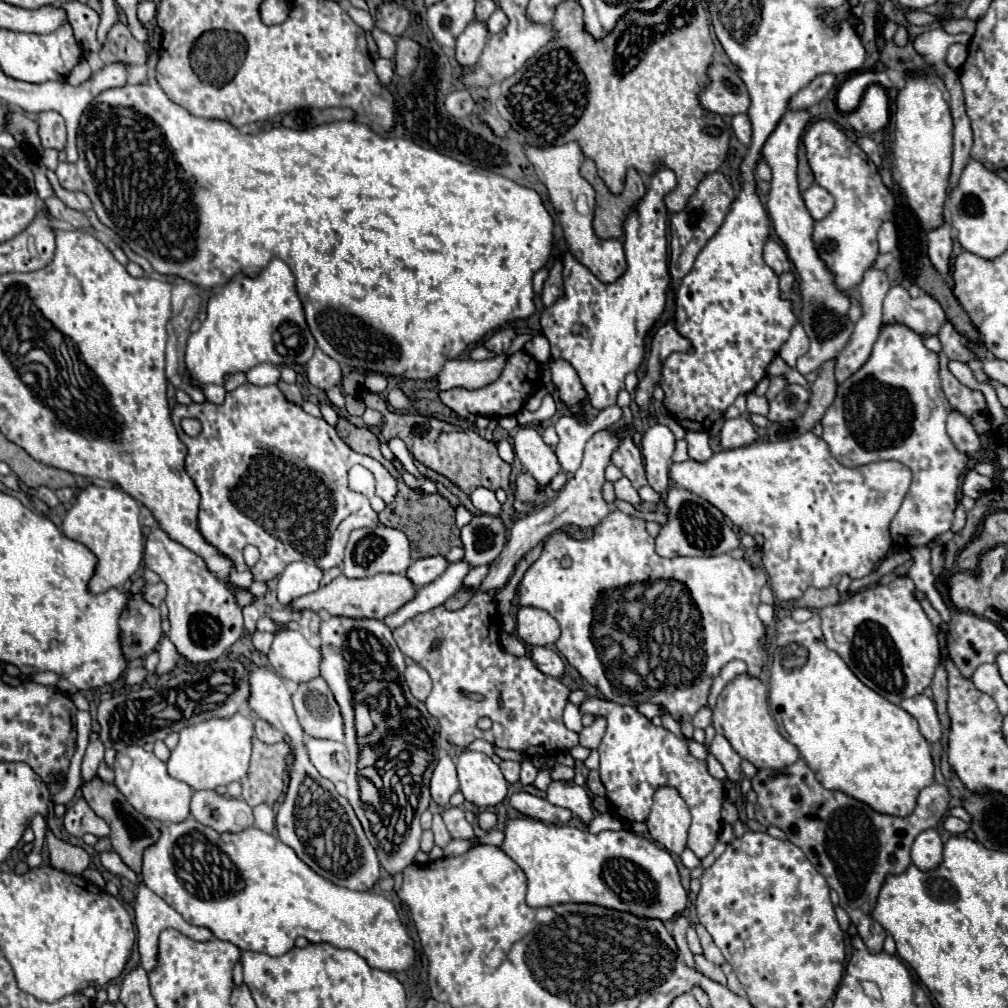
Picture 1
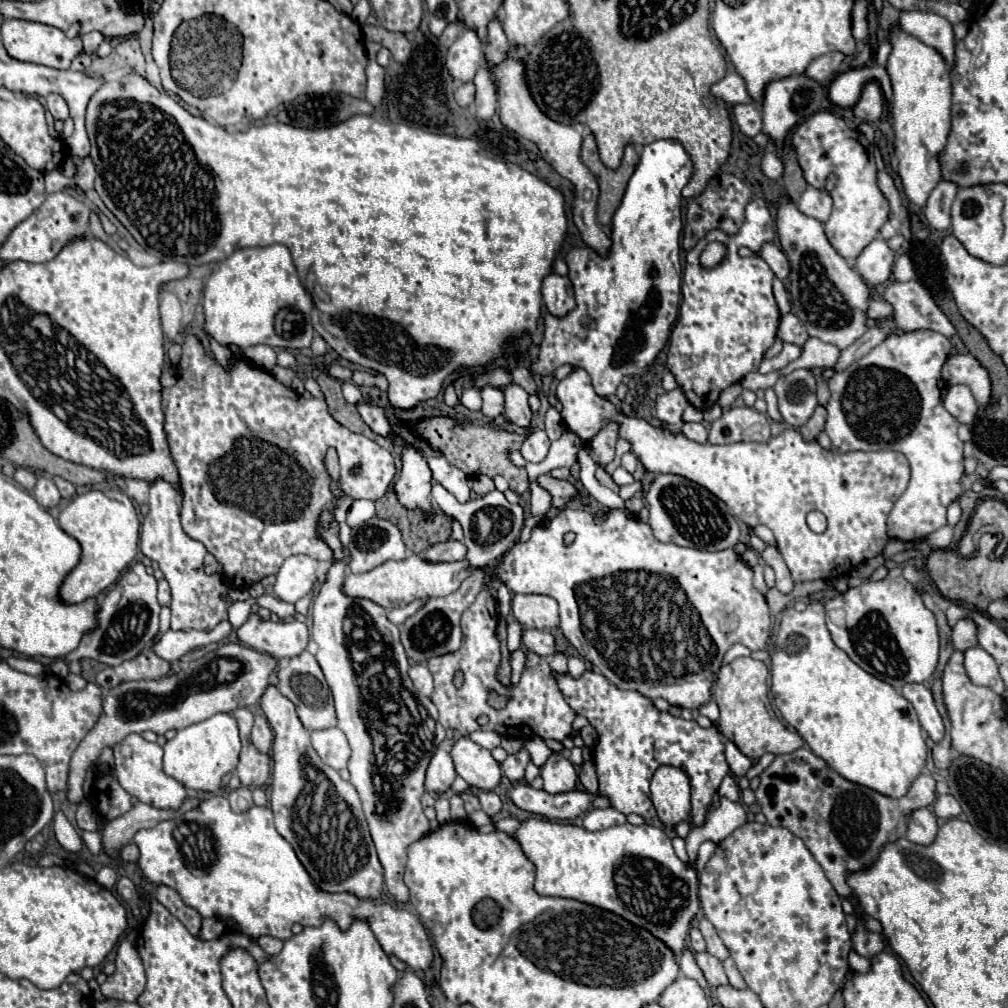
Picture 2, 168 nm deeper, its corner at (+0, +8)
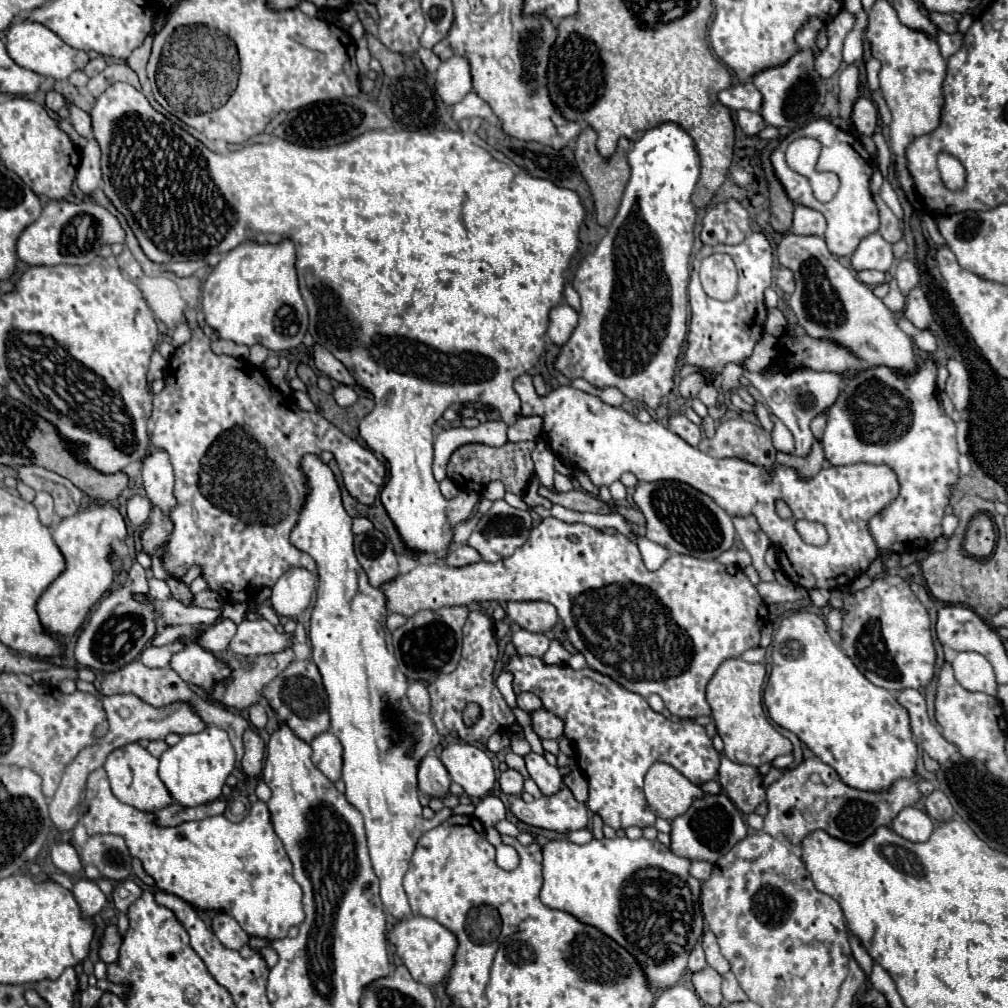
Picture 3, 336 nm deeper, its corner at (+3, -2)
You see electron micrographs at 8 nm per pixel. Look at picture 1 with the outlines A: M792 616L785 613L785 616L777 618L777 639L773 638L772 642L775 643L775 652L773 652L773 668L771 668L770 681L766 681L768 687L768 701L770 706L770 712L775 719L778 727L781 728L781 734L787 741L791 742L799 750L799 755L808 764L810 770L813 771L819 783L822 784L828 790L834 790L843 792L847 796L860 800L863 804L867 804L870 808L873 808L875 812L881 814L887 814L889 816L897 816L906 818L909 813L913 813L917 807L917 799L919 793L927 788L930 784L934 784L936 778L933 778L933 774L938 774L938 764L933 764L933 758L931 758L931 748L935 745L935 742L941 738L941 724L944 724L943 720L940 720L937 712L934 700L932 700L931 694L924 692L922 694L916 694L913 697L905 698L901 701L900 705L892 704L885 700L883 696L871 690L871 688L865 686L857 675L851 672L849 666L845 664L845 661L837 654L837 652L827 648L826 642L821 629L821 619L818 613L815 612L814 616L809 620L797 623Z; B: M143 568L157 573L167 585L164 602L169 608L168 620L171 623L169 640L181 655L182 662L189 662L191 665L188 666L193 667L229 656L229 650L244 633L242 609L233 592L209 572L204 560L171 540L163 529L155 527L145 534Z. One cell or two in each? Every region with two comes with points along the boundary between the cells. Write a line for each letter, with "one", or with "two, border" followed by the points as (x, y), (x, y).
A: two, border (899, 706), (916, 721), (919, 731), (932, 744)
B: one

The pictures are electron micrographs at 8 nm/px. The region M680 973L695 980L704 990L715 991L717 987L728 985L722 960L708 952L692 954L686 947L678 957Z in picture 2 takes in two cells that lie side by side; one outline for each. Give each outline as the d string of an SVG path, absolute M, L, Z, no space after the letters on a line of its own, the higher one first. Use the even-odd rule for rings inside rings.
M687 947L684 948L683 953L678 957L678 964L682 975L695 980L704 990L709 990L705 977L703 976L703 971L695 961L694 954Z
M708 952L695 953L695 961L699 968L703 971L703 976L709 987L709 990L715 991L717 987L728 985L728 978L724 972L724 964L722 960L718 960L716 956L708 954Z

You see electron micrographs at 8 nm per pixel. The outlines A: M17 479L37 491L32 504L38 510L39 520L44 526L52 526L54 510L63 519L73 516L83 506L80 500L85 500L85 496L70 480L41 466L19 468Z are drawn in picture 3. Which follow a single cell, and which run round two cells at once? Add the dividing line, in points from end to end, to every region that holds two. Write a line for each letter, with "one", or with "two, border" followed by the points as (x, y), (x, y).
A: two, border (37, 491), (47, 491), (51, 495), (55, 509)

